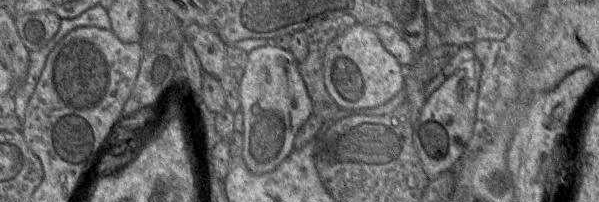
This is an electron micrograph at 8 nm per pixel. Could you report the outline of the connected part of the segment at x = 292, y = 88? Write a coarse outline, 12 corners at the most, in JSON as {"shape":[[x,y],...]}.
{"shape":[[250,51],[242,158],[254,174],[291,154],[312,101],[293,54]]}

